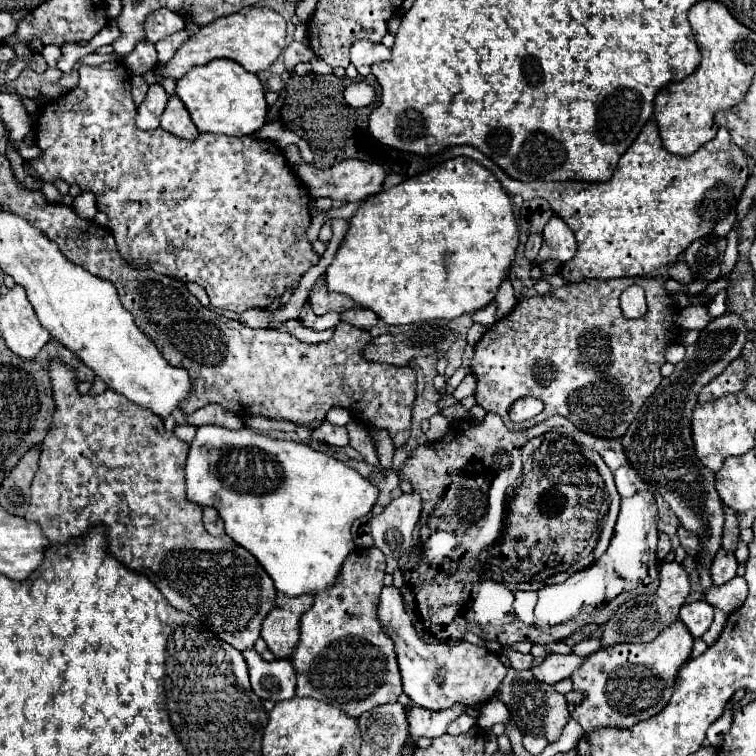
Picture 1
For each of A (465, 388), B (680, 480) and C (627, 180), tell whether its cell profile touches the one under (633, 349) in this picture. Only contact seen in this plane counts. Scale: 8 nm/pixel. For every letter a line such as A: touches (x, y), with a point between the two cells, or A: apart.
A: touches (476, 382)
B: touches (641, 407)
C: touches (609, 277)

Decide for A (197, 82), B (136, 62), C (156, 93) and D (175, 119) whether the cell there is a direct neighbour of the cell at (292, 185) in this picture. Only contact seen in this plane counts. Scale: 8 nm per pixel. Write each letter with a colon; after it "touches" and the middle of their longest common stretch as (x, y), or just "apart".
A: touches (226, 135)
B: touches (127, 68)
C: touches (141, 128)
D: touches (177, 135)

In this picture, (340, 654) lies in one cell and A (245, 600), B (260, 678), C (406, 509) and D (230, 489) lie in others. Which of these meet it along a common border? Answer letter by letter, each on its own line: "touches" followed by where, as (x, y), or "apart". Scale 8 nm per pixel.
A: apart
B: touches (296, 675)
C: touches (379, 549)
D: touches (338, 574)

